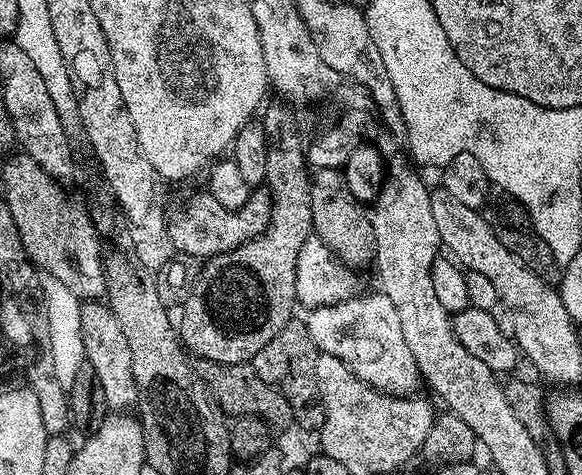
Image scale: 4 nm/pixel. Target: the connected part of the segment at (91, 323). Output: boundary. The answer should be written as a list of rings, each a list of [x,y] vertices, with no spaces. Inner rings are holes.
[[[86,302],[81,311],[85,362],[95,369],[95,377],[99,377],[99,385],[103,385],[106,408],[113,413],[125,413],[136,408],[138,399],[132,377],[131,348],[127,345],[126,334],[120,329],[115,313],[104,302]]]

